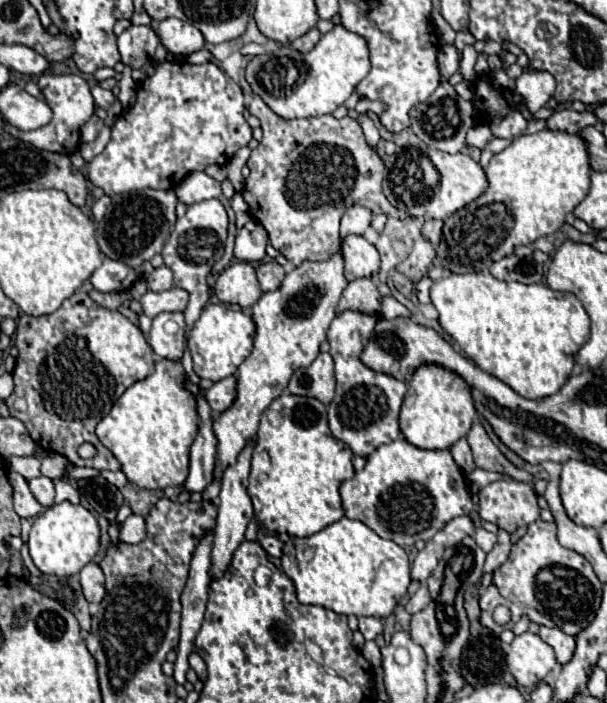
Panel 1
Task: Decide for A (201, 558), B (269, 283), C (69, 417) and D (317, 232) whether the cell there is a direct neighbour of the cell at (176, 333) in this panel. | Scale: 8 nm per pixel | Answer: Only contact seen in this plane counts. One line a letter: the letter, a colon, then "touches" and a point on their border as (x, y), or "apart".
A: apart
B: apart
C: touches (151, 347)
D: apart

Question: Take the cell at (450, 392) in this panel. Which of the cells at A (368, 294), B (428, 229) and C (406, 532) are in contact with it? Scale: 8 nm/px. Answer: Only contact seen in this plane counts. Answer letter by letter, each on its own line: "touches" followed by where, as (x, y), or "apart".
A: apart
B: apart
C: touches (420, 447)

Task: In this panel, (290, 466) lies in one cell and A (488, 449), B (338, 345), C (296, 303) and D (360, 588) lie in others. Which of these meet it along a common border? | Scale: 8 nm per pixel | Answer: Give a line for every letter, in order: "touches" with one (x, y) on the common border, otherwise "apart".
A: apart
B: touches (333, 435)
C: touches (258, 425)
D: touches (316, 531)

